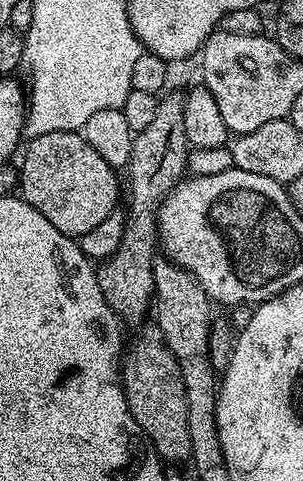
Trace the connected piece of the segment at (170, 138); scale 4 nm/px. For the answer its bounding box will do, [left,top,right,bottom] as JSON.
[96,94,191,321]

